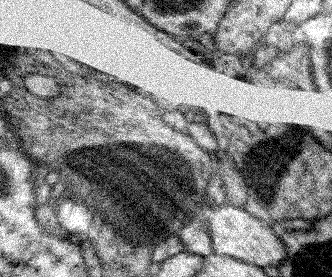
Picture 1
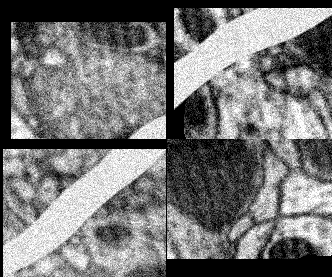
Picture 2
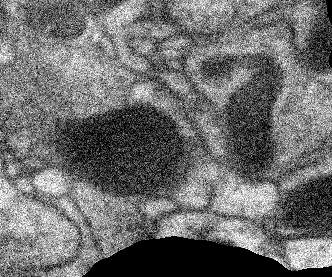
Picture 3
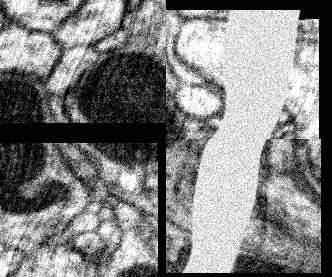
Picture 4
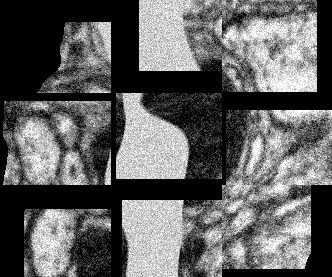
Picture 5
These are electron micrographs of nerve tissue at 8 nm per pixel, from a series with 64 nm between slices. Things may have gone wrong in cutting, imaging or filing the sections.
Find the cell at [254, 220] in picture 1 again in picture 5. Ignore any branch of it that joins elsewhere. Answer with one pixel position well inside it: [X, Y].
[50, 246]

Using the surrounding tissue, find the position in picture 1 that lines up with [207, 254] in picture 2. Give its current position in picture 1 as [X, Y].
[127, 269]

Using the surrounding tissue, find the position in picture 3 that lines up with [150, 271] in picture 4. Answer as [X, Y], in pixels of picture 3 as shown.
[103, 10]

